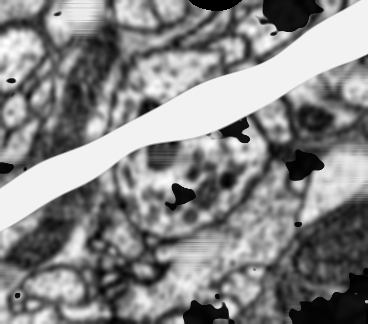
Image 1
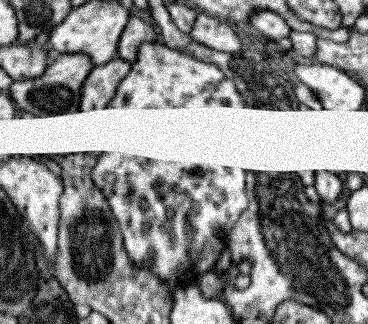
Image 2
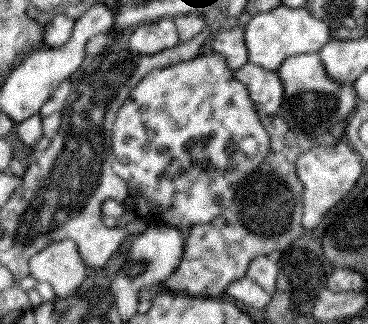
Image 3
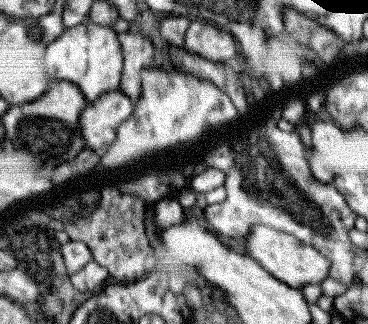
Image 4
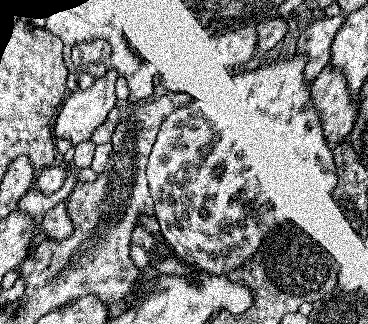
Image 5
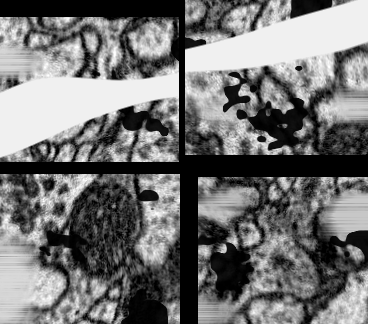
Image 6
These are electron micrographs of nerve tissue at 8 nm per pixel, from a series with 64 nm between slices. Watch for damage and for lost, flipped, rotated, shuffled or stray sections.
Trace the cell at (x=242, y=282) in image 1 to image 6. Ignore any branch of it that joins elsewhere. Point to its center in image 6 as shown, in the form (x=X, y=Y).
(x=104, y=312)

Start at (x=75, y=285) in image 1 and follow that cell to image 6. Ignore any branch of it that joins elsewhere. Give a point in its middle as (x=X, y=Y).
(x=273, y=317)

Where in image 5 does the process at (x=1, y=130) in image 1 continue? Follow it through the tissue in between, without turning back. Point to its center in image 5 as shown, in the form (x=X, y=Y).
(x=56, y=223)

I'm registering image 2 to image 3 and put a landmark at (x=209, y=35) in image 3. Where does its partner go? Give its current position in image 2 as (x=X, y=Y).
(x=160, y=22)

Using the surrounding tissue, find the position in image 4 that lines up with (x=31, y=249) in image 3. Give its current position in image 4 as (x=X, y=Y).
(x=325, y=248)

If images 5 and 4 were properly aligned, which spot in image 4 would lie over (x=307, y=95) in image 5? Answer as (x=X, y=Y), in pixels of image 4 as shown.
(x=135, y=108)

